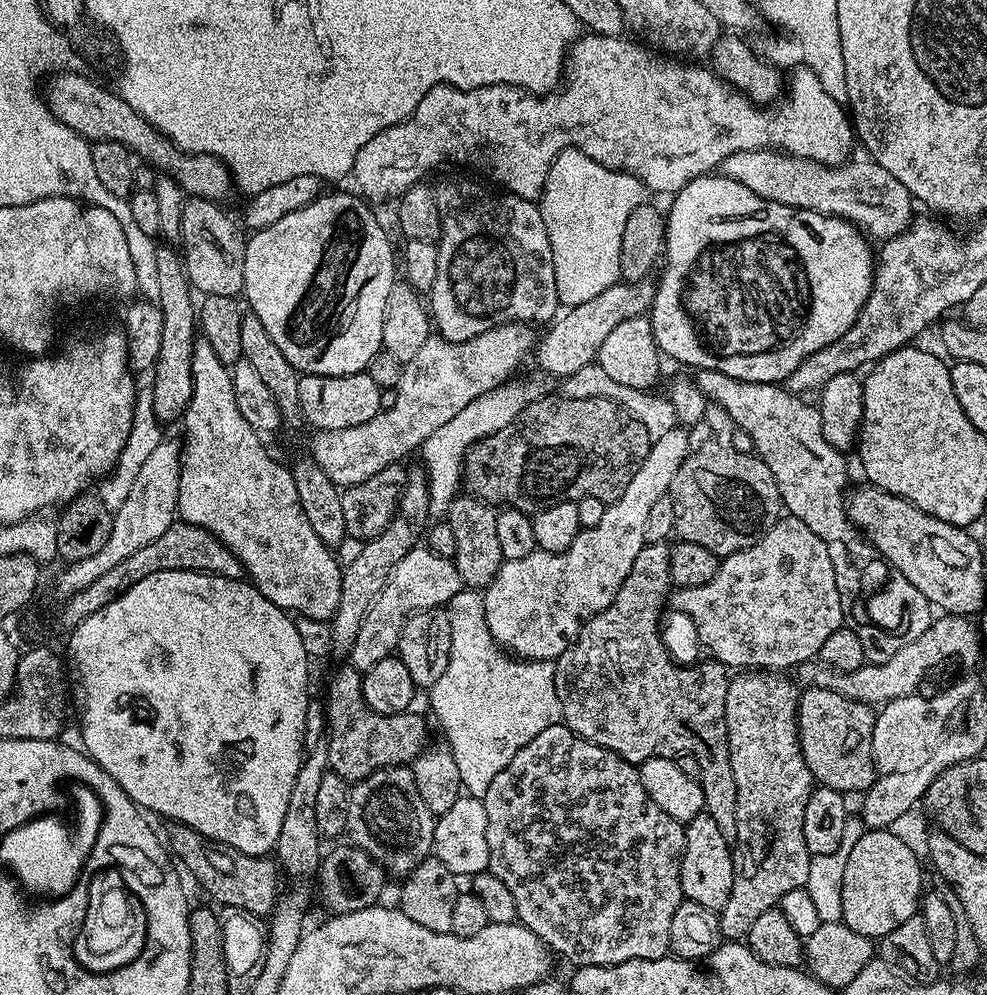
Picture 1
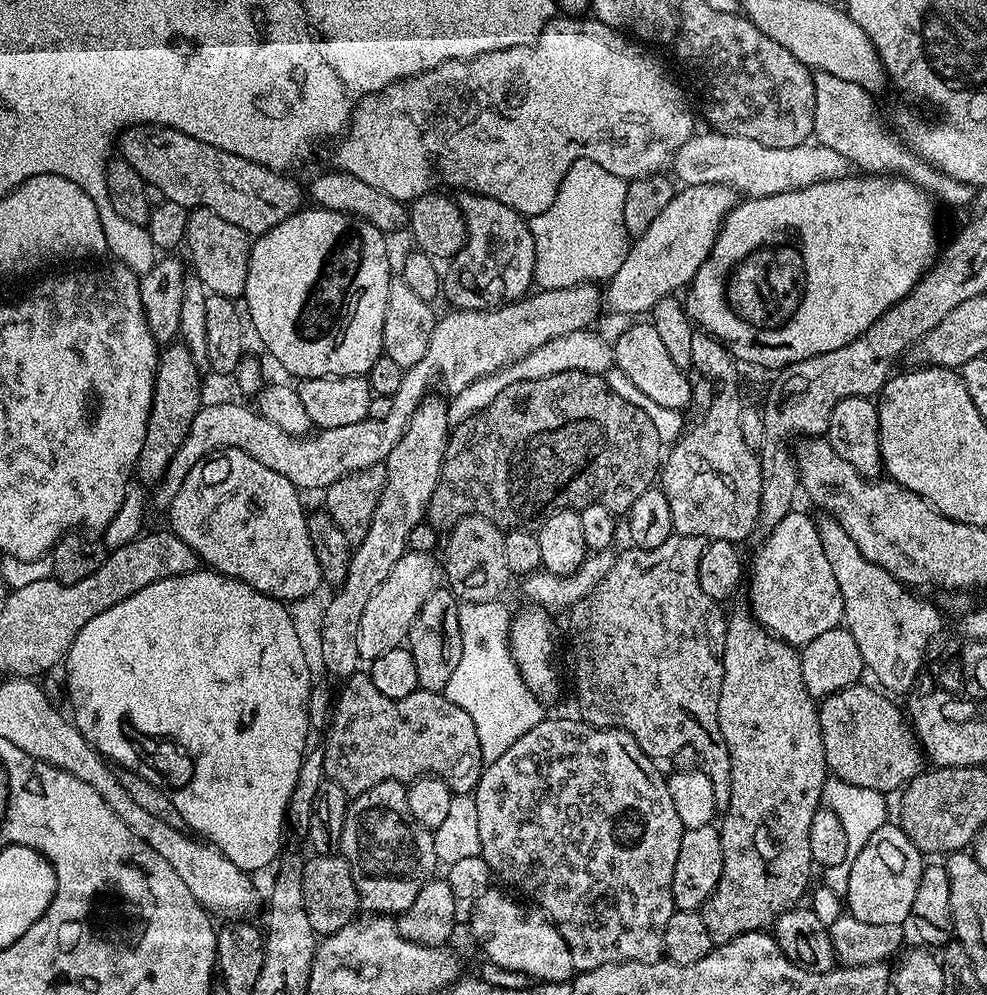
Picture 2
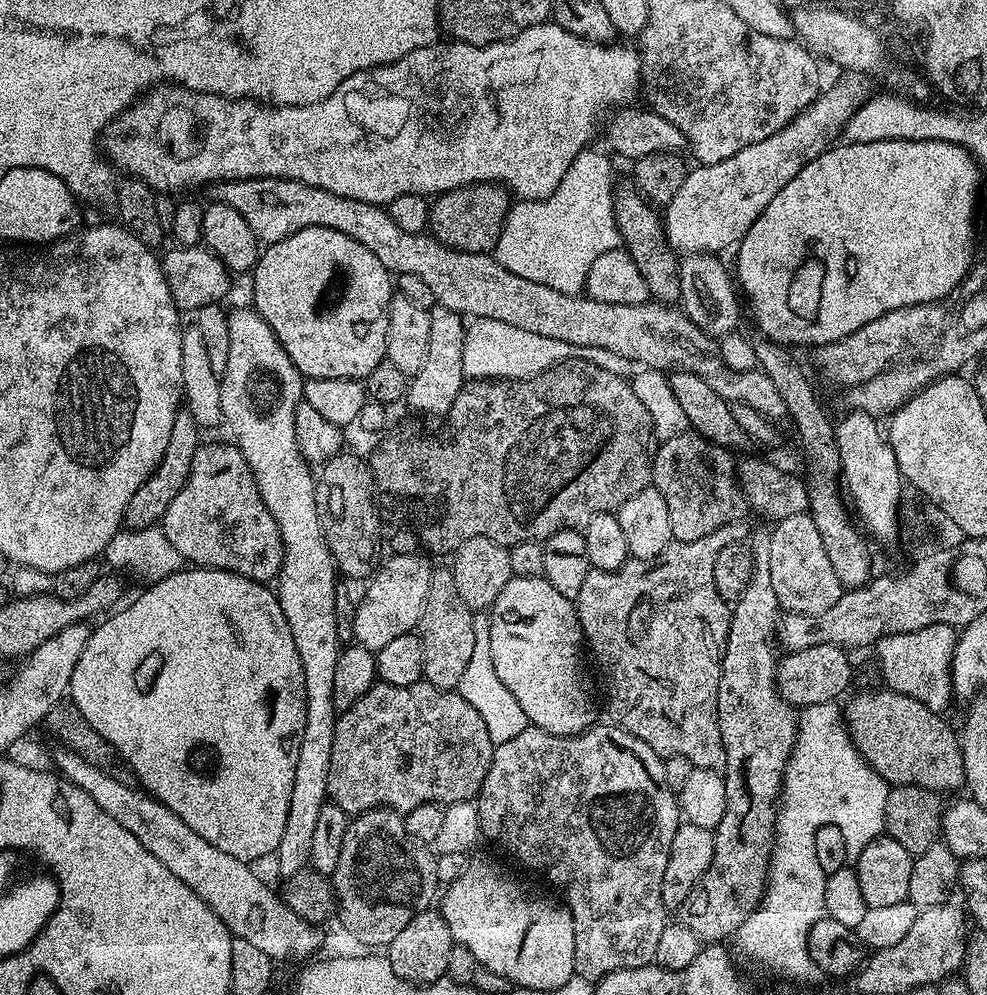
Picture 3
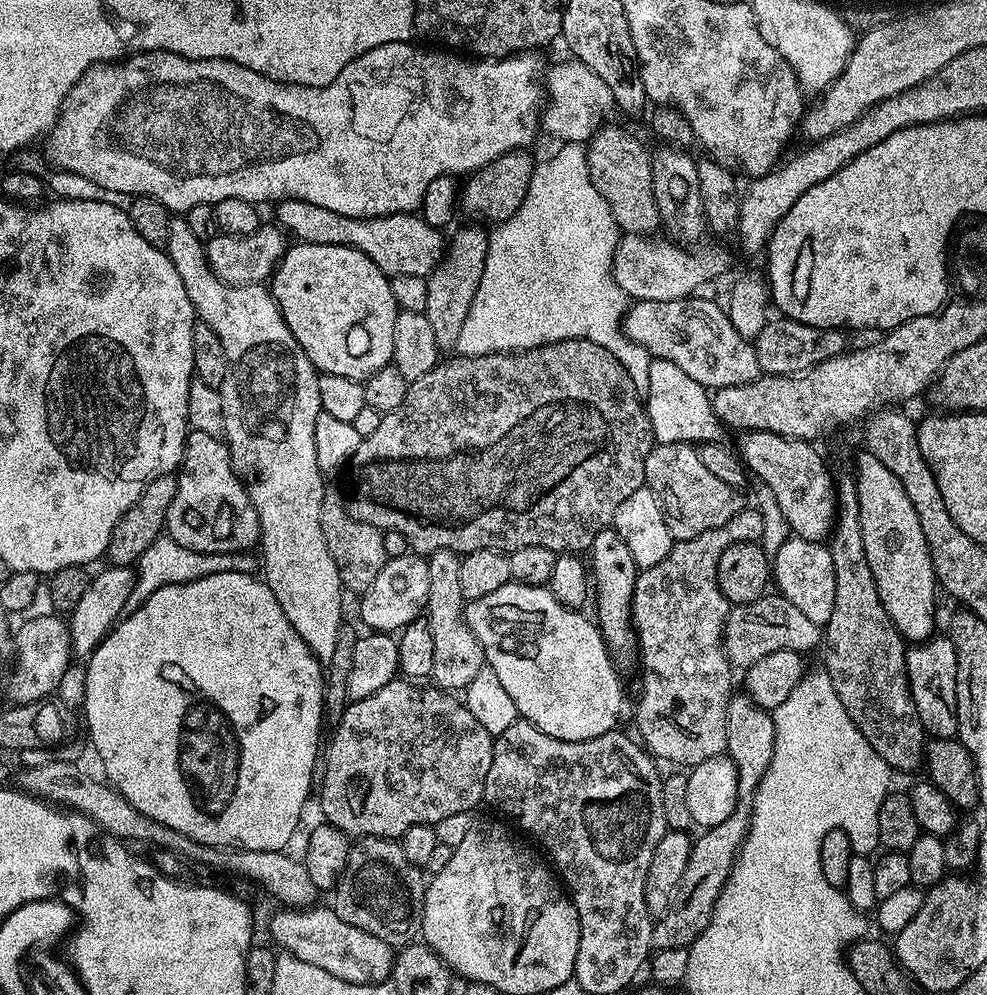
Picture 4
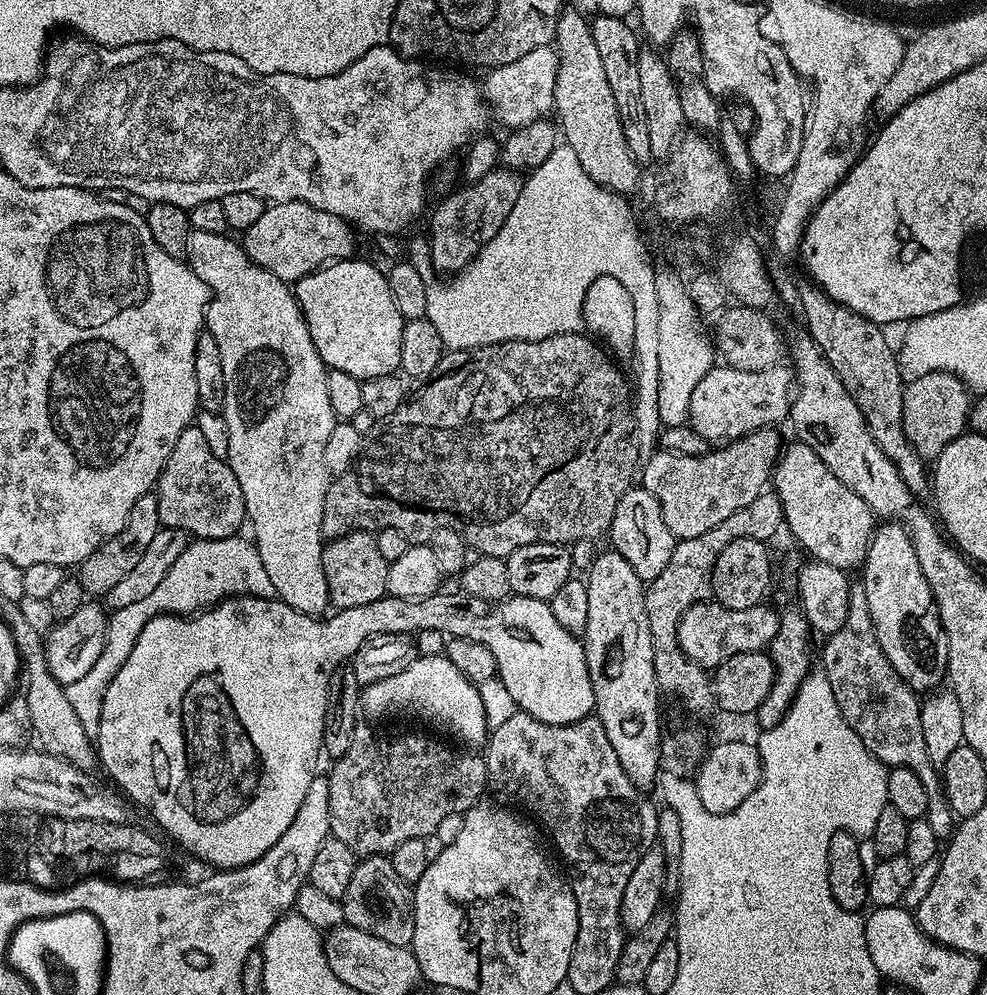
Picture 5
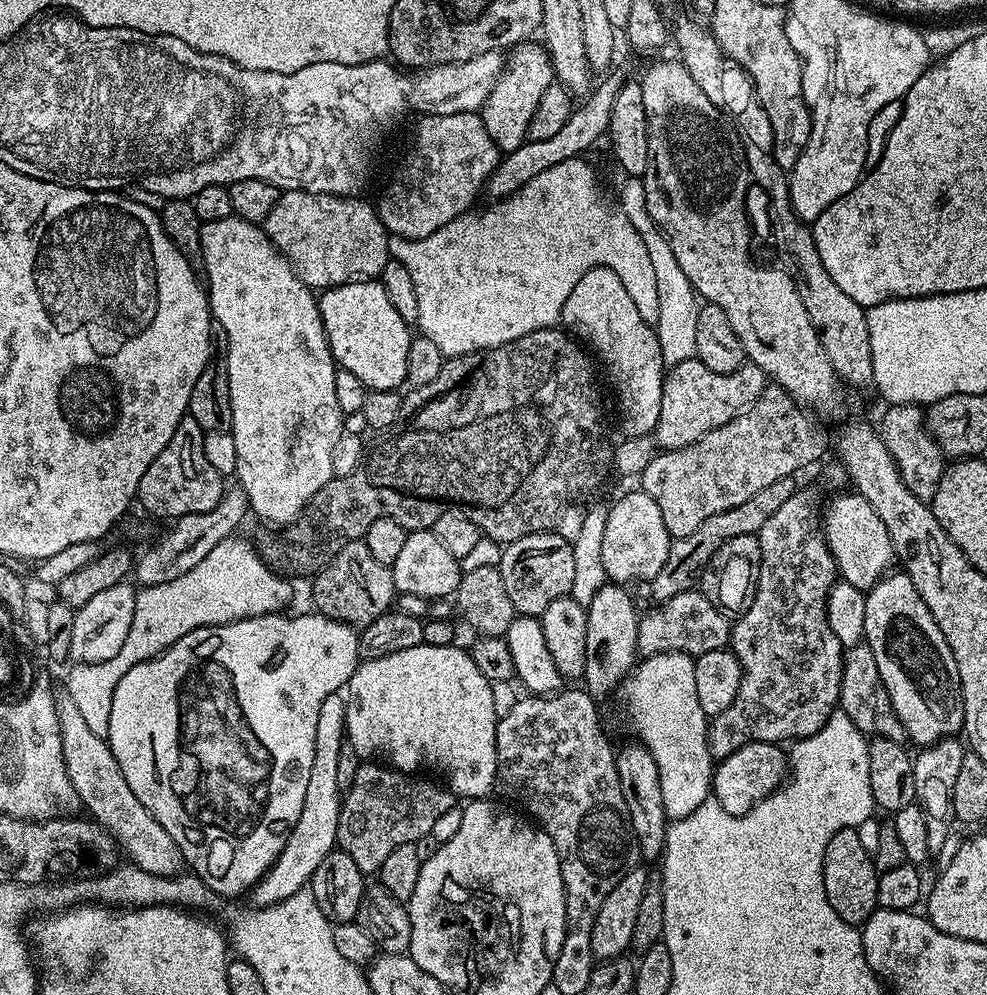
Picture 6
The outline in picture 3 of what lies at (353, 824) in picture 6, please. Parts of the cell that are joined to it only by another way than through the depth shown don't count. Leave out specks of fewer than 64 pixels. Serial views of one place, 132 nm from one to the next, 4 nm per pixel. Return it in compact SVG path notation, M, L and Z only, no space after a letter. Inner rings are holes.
M383 682L373 684L350 710L339 713L336 717L334 730L334 748L330 750L330 774L328 775L328 800L336 804L349 817L355 818L361 812L368 812L372 808L391 808L398 813L406 813L423 804L438 804L447 806L463 800L475 801L480 795L480 787L492 765L492 749L494 745L490 734L486 734L486 722L482 722L482 714L460 696L459 691L439 688L427 682L419 682L408 686L394 686Z

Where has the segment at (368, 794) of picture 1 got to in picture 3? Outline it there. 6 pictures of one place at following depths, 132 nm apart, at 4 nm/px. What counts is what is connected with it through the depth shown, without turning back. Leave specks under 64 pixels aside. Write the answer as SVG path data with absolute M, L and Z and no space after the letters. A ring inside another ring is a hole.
M372 808L368 812L361 812L349 823L346 838L342 838L342 854L338 854L338 866L330 873L332 889L336 891L338 920L340 916L345 930L353 932L362 943L369 944L372 947L369 949L383 949L393 942L419 912L433 907L438 896L435 862L436 856L425 845L406 834L401 813L394 812L391 808Z

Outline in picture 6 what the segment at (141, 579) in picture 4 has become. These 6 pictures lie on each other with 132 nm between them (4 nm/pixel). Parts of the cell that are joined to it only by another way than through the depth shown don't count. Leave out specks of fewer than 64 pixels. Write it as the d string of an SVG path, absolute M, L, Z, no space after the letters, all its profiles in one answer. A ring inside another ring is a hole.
M239 535L228 536L198 566L191 570L186 570L186 574L181 574L174 578L174 582L162 582L158 586L149 588L141 587L136 594L136 605L134 606L134 622L130 622L130 634L126 634L126 642L122 642L122 650L114 654L101 664L77 664L71 665L68 672L68 688L66 694L78 706L82 713L82 719L86 721L86 726L94 734L107 737L110 730L110 702L114 702L114 690L118 682L122 682L122 674L134 666L138 666L144 660L153 660L161 652L167 650L178 638L185 636L187 632L193 632L196 628L214 626L215 624L229 624L235 620L245 620L255 616L270 616L280 614L292 600L292 584L277 569L266 563L265 557L259 551L256 552L244 540L239 540Z

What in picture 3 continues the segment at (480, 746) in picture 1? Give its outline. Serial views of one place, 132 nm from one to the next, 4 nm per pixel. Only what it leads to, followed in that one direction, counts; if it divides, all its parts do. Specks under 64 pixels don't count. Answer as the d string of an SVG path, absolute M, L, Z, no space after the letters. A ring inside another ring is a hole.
M484 614L473 615L474 622L474 654L470 654L470 662L460 679L458 689L460 696L482 714L482 722L486 722L486 734L490 734L493 745L510 742L518 738L524 729L529 727L526 714L522 706L518 706L518 698L502 686L502 678L498 678L498 670L494 670L494 658L490 654L490 630L488 629L488 616Z

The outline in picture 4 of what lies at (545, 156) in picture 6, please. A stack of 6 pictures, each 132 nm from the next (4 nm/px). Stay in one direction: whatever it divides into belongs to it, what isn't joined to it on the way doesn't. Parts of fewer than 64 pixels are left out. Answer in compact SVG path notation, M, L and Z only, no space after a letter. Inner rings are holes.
M472 226L476 228L460 228L457 230L453 236L450 236L450 239L446 244L446 251L444 254L444 259L442 263L434 269L432 273L427 276L428 285L426 286L426 310L423 312L426 318L430 318L430 326L434 326L434 342L438 342L438 346L441 350L452 350L455 349L456 343L458 342L458 330L462 330L462 322L466 322L466 314L470 314L470 302L474 302L474 294L478 294L478 282L482 278L482 270L486 266L486 254L488 253L488 237L489 233L487 231L483 232L483 227Z

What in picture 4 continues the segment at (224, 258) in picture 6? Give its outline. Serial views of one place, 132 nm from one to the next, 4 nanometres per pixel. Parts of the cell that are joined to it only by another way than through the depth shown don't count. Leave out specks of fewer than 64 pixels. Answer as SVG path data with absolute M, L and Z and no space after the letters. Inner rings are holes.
M176 214L172 217L166 251L170 262L174 262L174 270L178 270L178 278L182 278L182 286L186 286L186 294L196 308L199 323L208 324L210 330L214 330L214 334L218 334L218 338L222 338L222 347L226 350L228 373L223 386L219 389L222 398L222 414L226 414L226 430L223 439L227 443L228 453L232 456L232 469L240 477L244 487L248 489L248 497L258 514L260 523L258 553L260 552L261 558L264 559L262 579L270 586L270 590L274 590L274 598L278 598L278 606L282 606L282 614L286 614L286 618L290 618L290 626L294 626L294 630L298 630L298 638L302 638L302 642L306 642L306 646L310 646L312 653L321 662L326 662L330 658L334 658L334 645L338 643L338 634L342 627L342 621L340 621L342 585L338 566L334 566L334 558L326 546L326 538L322 538L322 498L326 491L326 485L324 485L326 476L321 472L318 462L314 458L314 422L318 422L318 414L321 412L316 367L310 362L310 358L306 358L306 354L302 350L302 346L298 346L294 334L290 334L290 326L286 326L271 291L264 284L228 284L225 280L220 279L208 265L205 245L198 238L194 238L194 234L190 234L190 226L184 220L183 215Z

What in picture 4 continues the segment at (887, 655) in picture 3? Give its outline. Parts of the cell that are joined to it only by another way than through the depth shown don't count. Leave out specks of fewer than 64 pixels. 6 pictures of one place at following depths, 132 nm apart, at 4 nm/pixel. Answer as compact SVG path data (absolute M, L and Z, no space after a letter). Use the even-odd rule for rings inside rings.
M933 635L913 643L906 652L908 684L912 687L914 706L925 733L932 738L952 738L957 735L958 706L956 705L956 651L951 635Z

